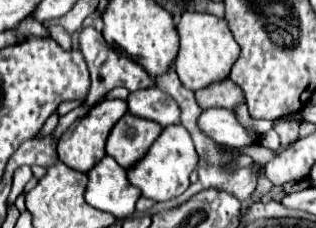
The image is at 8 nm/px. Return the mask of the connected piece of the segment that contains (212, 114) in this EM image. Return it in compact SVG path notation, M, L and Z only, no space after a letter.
M209 108L199 116L201 130L215 142L229 148L245 148L255 144L247 130L237 122L235 114L227 108Z

